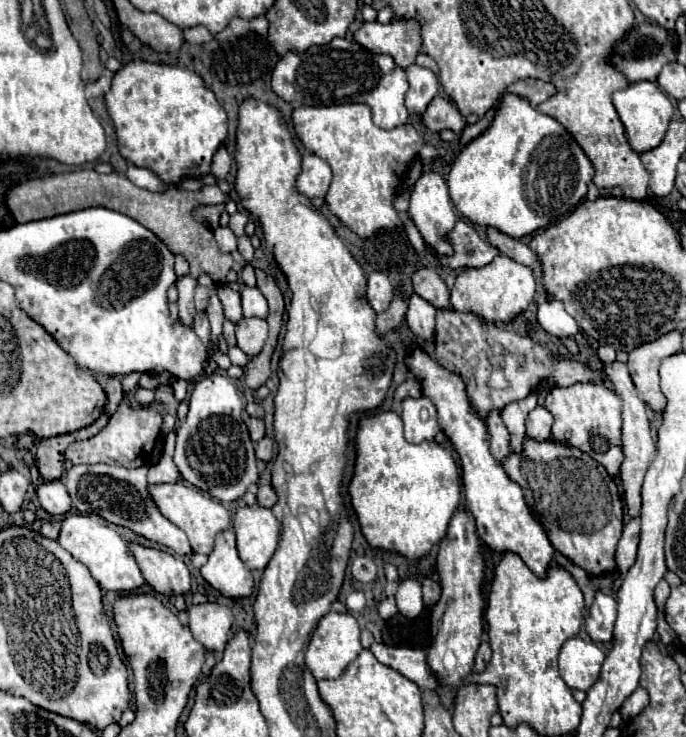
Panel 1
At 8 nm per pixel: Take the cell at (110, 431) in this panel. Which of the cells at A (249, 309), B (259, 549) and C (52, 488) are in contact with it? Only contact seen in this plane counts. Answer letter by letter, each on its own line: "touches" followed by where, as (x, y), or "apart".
A: apart
B: apart
C: apart

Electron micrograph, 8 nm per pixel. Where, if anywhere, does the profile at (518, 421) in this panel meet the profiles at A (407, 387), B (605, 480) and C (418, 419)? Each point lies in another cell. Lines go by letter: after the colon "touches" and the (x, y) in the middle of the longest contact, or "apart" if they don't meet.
A: apart
B: touches (521, 446)
C: apart

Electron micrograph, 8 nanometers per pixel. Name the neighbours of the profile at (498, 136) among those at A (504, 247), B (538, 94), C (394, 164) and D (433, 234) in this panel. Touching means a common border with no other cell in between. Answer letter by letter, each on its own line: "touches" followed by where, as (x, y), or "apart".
A: touches (503, 232)
B: touches (523, 95)
C: apart
D: touches (450, 196)

